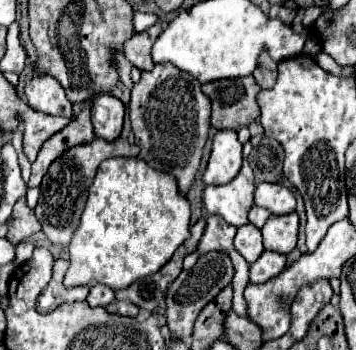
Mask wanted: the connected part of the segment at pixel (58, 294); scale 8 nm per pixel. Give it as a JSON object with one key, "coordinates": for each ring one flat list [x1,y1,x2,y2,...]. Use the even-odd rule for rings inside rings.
{"coordinates":[[59,258,53,266,53,278,47,284,47,288,41,292,39,300,37,300,37,310,39,312,51,312,57,306,65,304,65,302,77,302,77,300,85,300,89,294,89,286,77,286,65,288,63,286,63,276,67,272,69,260]]}

